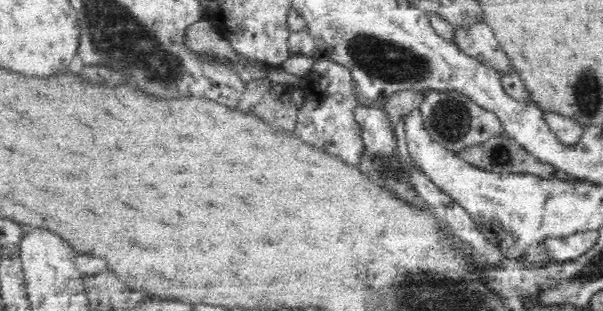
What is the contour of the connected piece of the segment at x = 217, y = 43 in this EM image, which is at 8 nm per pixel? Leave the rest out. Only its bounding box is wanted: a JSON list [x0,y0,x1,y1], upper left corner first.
[183,20,240,61]

